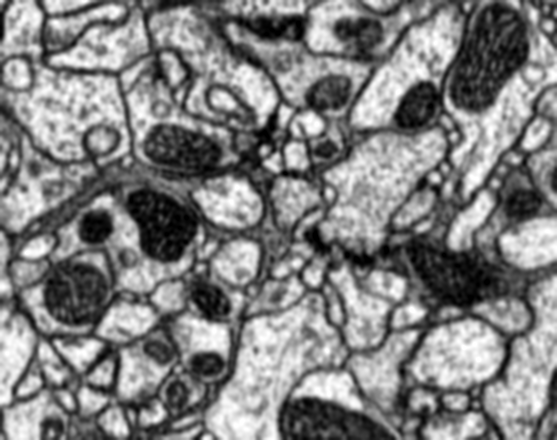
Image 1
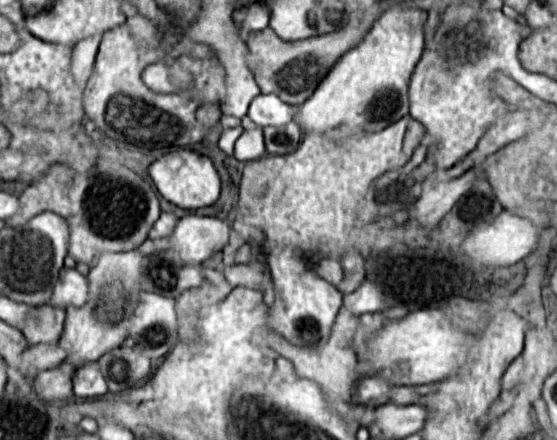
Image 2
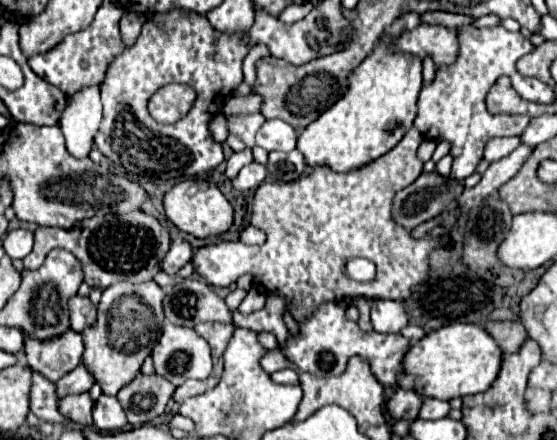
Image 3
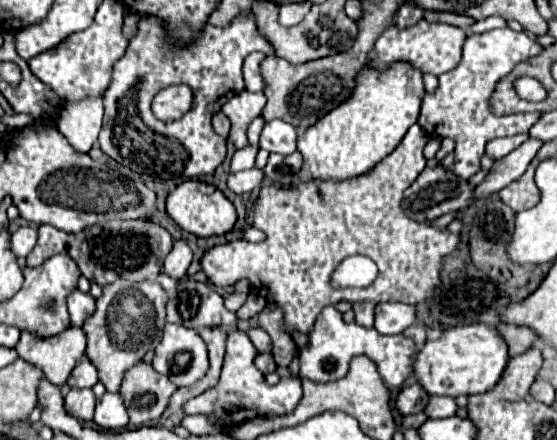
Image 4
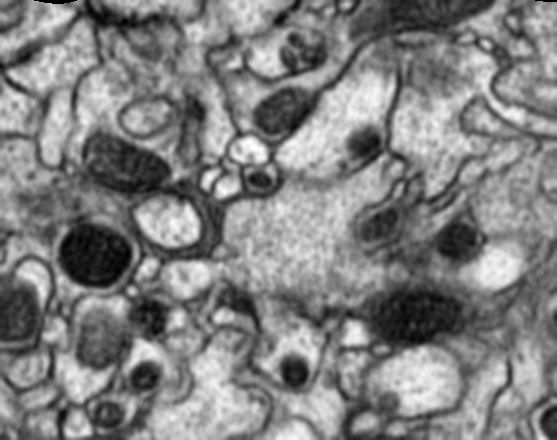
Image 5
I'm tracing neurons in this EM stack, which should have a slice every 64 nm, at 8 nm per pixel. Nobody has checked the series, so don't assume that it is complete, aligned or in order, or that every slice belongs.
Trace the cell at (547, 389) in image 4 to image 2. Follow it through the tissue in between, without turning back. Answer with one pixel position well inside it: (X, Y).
(505, 402)

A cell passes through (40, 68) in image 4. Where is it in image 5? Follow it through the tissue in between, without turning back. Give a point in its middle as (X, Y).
(55, 67)

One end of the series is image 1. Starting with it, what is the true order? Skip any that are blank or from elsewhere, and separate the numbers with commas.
1, 2, 5, 3, 4

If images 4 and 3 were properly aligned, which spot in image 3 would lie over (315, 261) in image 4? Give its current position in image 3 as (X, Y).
(315, 261)

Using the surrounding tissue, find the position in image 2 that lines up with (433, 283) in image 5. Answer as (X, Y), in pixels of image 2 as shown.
(451, 249)

